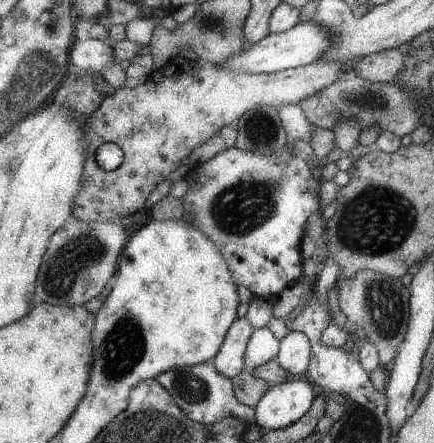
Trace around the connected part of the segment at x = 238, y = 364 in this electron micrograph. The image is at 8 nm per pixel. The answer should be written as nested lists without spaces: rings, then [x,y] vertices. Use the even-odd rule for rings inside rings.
[[[237,317],[234,321],[224,339],[220,352],[214,359],[215,365],[224,376],[233,380],[246,370],[245,354],[255,330],[248,317]]]

